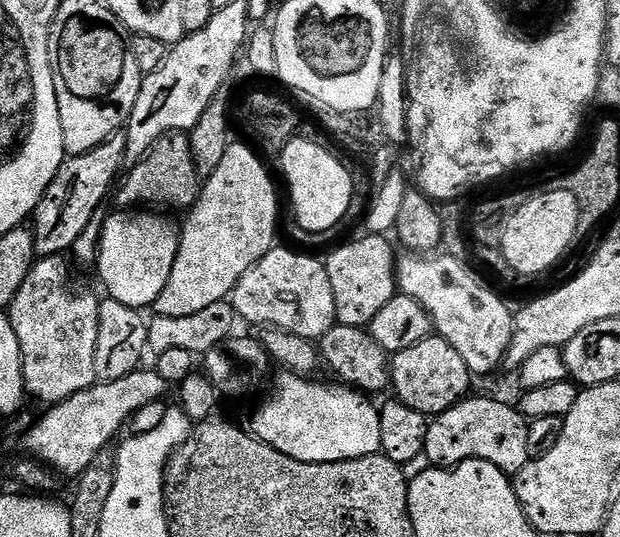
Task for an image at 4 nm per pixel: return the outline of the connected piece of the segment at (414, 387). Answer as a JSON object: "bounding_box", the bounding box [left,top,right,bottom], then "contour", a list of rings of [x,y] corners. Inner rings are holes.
{"bounding_box":[391,334,471,418],"contour":[[[436,334],[429,335],[423,342],[415,342],[415,346],[407,346],[407,350],[396,353],[391,360],[392,395],[411,406],[411,410],[419,410],[430,418],[466,399],[470,391],[469,380],[471,373],[467,362],[463,362],[463,354],[459,354],[451,342]]]}

